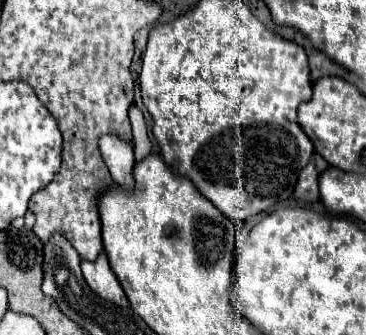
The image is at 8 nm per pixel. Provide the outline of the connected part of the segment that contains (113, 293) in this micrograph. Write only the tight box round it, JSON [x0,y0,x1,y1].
[82,252,128,306]

